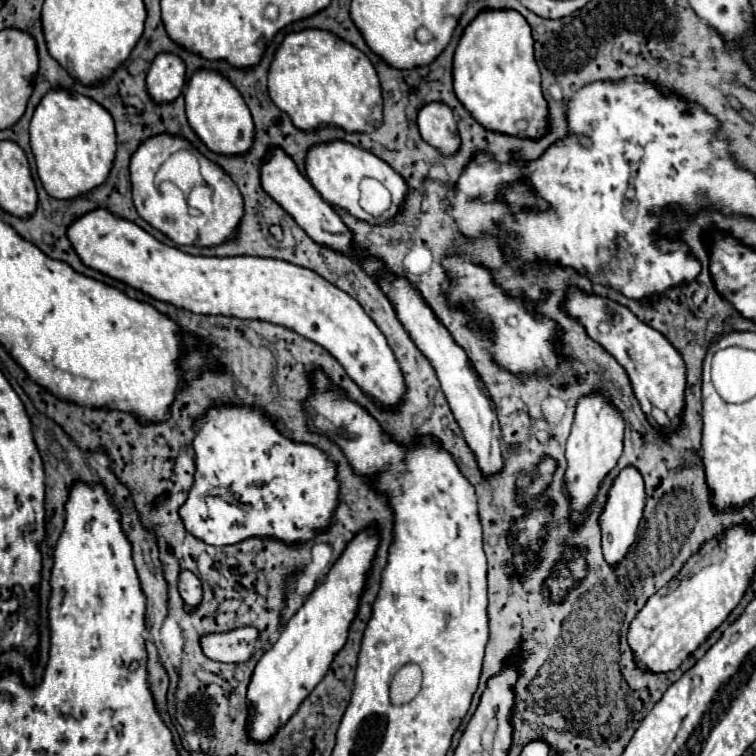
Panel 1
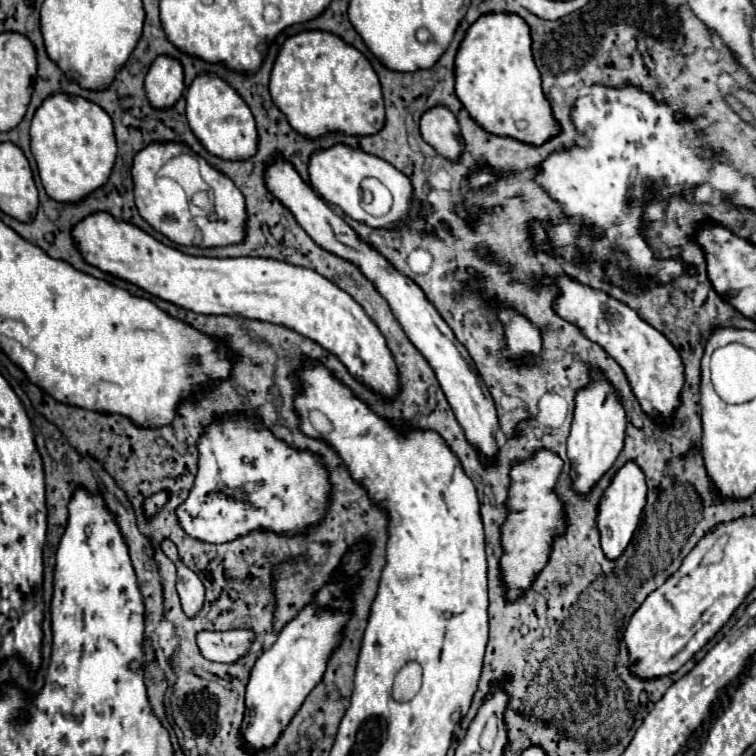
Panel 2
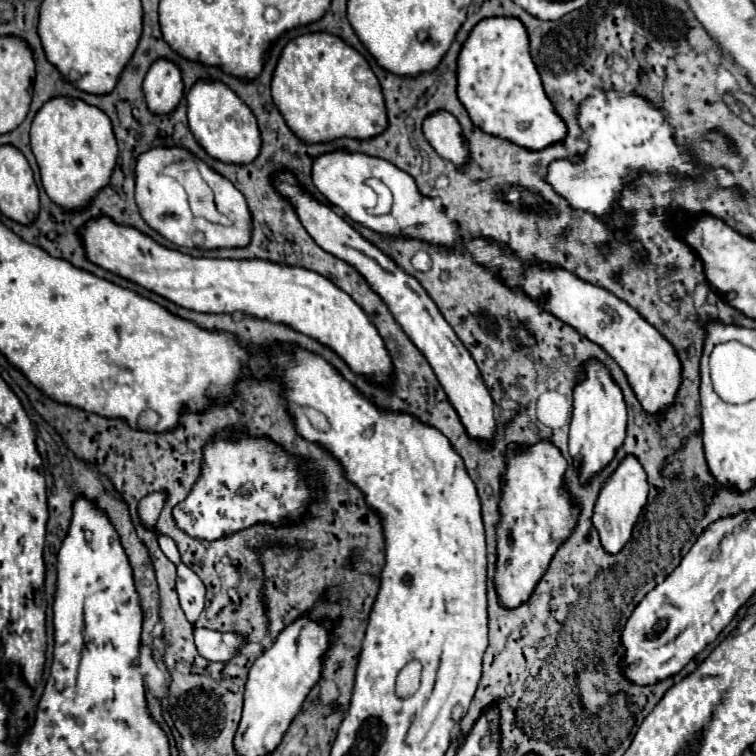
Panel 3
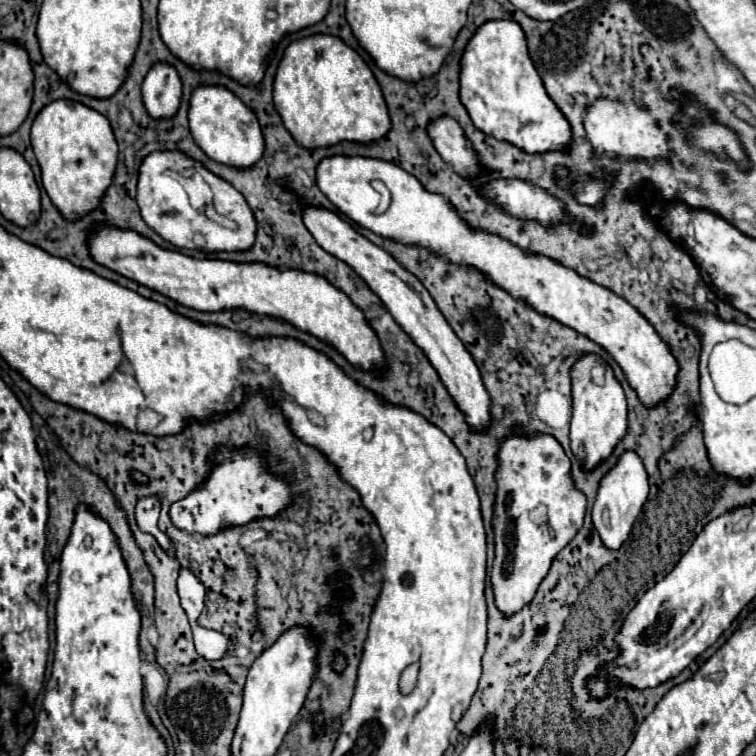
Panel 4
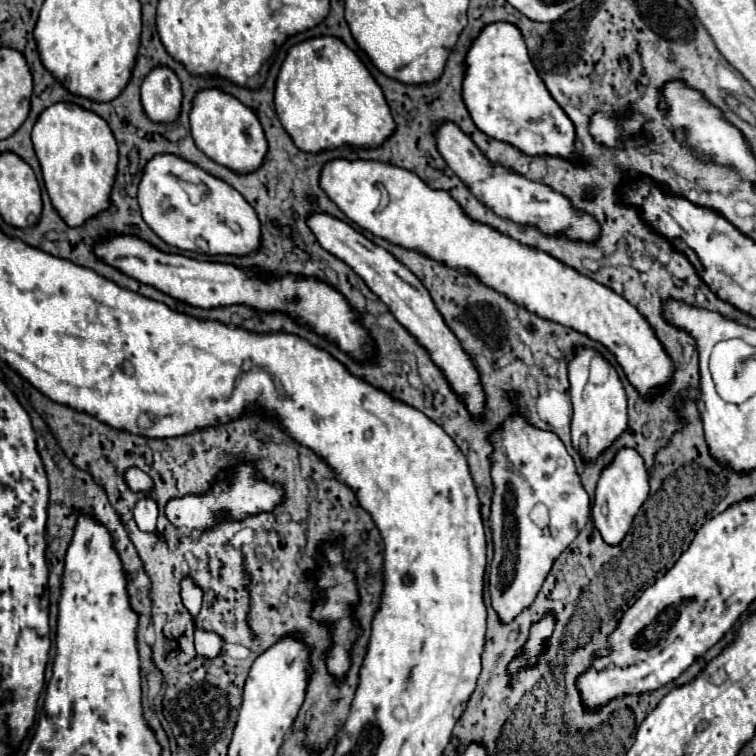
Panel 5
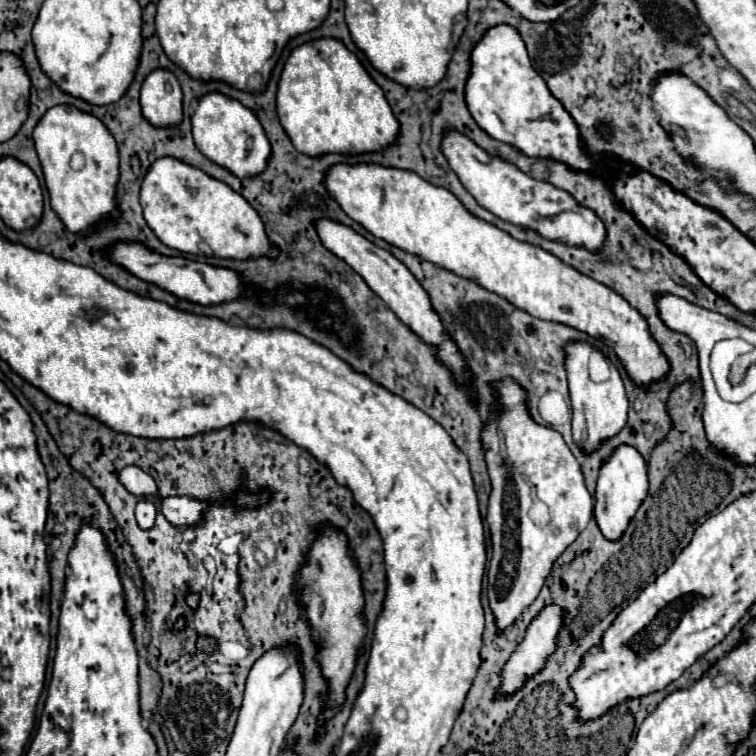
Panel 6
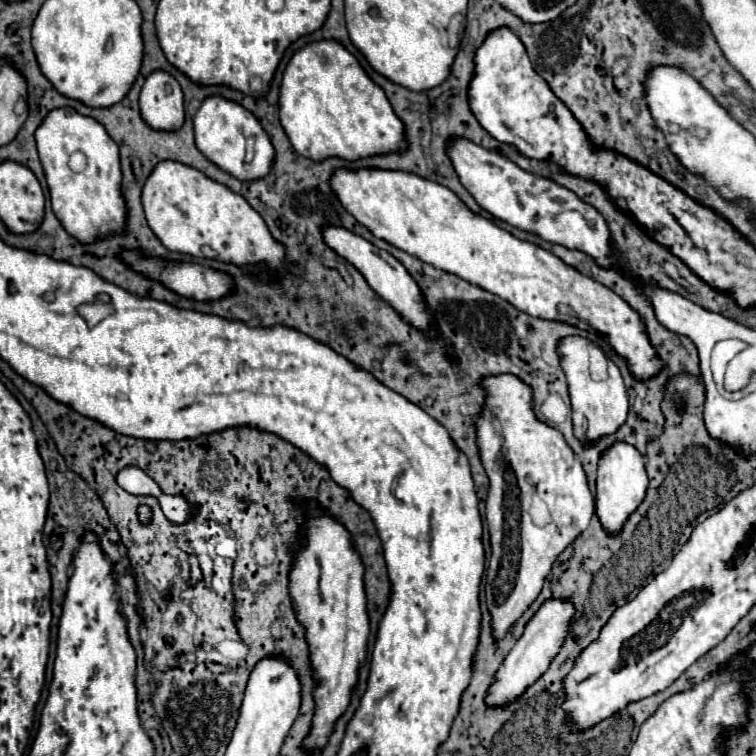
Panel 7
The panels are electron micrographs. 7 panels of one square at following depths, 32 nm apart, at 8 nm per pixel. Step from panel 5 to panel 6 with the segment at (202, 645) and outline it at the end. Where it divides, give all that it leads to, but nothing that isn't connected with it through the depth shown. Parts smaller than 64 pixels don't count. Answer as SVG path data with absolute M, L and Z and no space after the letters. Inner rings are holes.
M198 636L196 638L196 650L204 654L212 654L218 650L218 640L214 636Z

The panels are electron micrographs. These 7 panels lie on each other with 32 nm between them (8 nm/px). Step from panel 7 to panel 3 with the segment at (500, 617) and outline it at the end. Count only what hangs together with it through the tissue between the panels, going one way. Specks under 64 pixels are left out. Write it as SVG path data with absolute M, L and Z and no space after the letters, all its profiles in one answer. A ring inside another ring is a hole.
M538 442L534 446L528 446L520 452L512 452L514 446L508 448L508 470L506 470L506 484L504 484L504 496L500 500L502 520L498 524L498 562L496 562L496 590L500 596L500 602L506 608L516 608L516 604L522 604L532 594L532 588L540 580L540 576L546 572L556 548L560 542L564 542L572 528L576 526L576 514L578 508L572 508L568 494L564 492L564 470L566 460L562 458L560 450L550 442Z

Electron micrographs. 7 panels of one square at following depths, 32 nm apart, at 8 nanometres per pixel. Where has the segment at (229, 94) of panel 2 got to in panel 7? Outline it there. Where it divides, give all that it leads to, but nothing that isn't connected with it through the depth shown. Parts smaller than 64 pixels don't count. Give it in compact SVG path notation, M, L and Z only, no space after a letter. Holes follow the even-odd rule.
M208 96L200 104L200 108L194 116L194 138L196 138L198 150L212 164L216 164L218 168L224 168L224 172L232 172L232 176L236 176L238 180L256 180L256 178L264 176L264 172L268 172L268 164L272 164L274 148L268 140L268 134L256 120L256 116L250 110L246 110L242 104L230 102L222 96ZM248 136L256 138L256 154L250 164L246 164L246 160L244 160Z

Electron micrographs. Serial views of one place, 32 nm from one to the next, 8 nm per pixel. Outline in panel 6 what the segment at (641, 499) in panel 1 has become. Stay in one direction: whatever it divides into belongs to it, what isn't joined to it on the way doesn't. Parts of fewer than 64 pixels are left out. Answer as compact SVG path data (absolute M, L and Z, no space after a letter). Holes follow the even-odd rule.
M620 446L600 468L600 478L594 494L594 518L606 540L616 542L626 532L632 516L648 494L648 468L640 452L632 446Z

